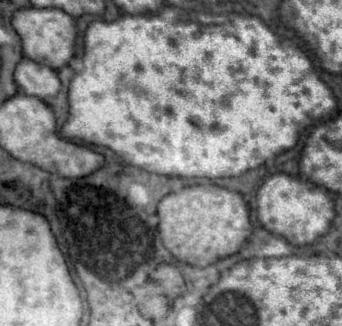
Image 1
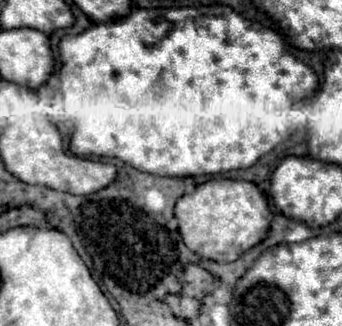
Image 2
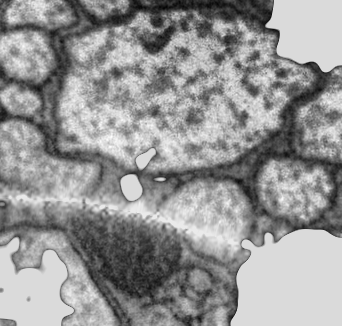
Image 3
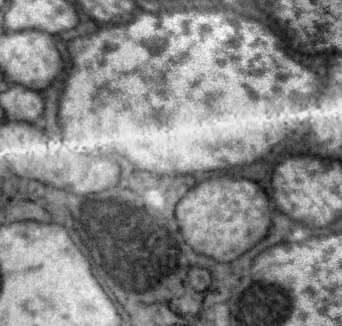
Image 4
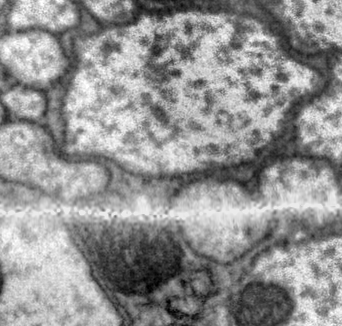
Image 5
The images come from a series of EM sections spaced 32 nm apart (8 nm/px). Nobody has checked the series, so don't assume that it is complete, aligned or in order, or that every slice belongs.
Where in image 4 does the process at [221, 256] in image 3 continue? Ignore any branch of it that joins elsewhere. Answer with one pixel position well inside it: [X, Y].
[225, 217]

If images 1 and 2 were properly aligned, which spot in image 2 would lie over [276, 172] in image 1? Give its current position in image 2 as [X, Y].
[285, 156]

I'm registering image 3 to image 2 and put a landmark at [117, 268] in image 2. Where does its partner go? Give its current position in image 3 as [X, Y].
[116, 269]

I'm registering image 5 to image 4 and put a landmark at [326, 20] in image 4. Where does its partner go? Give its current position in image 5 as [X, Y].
[326, 19]

